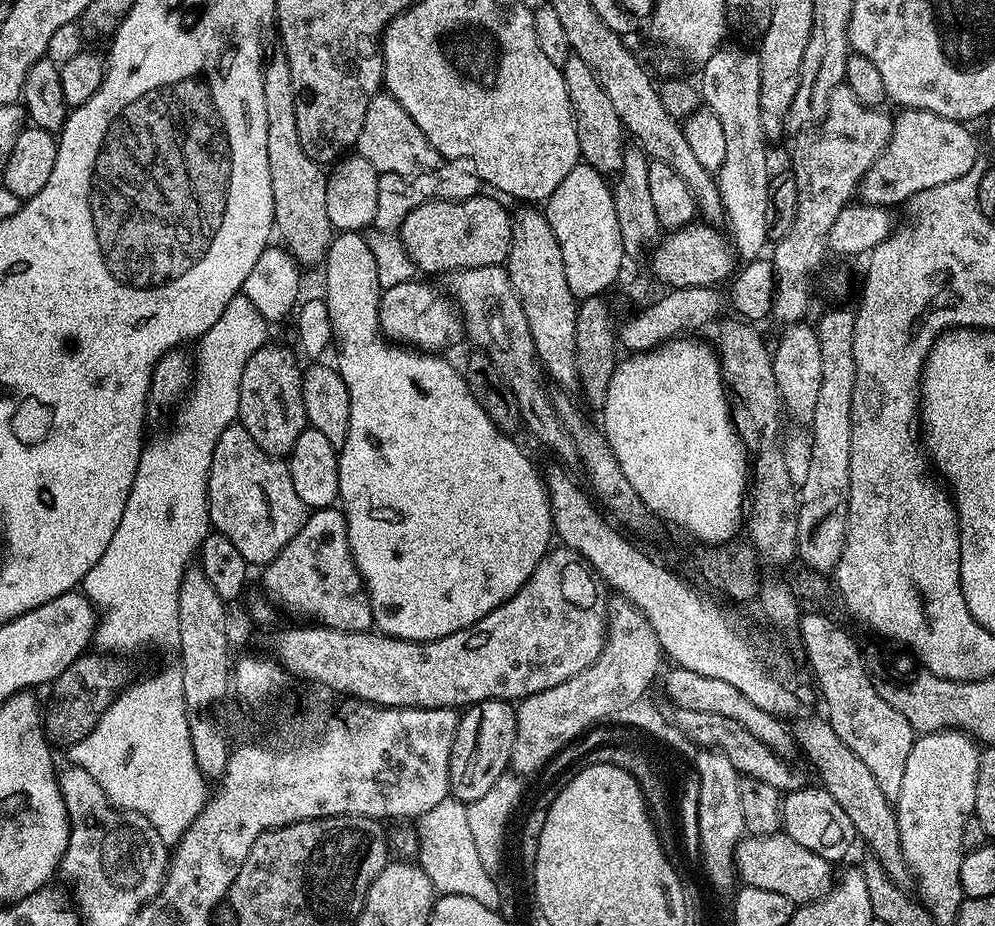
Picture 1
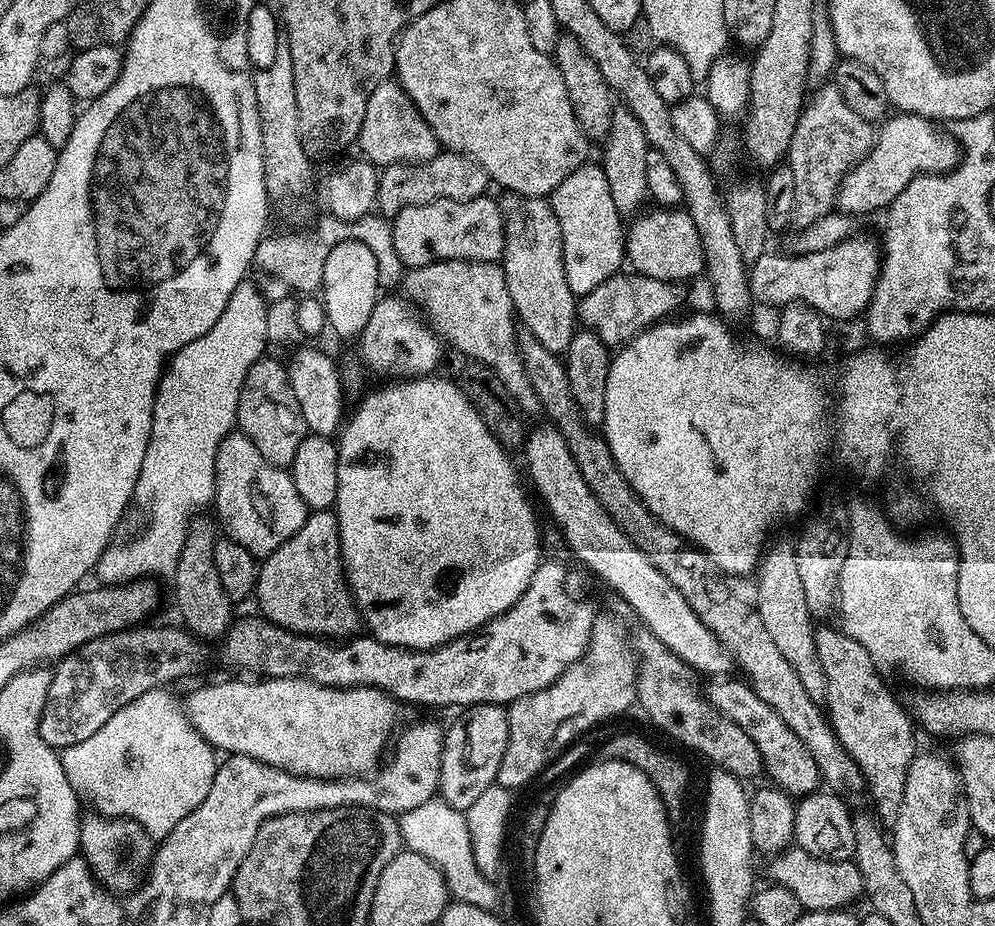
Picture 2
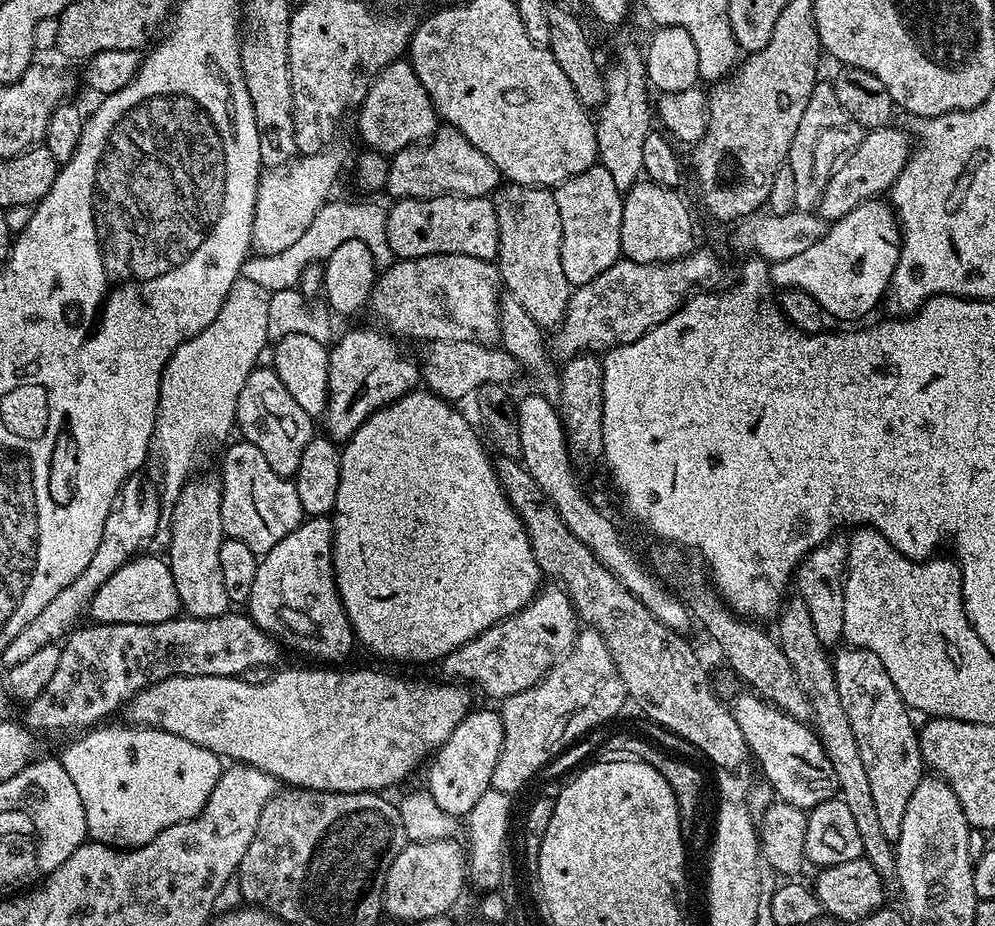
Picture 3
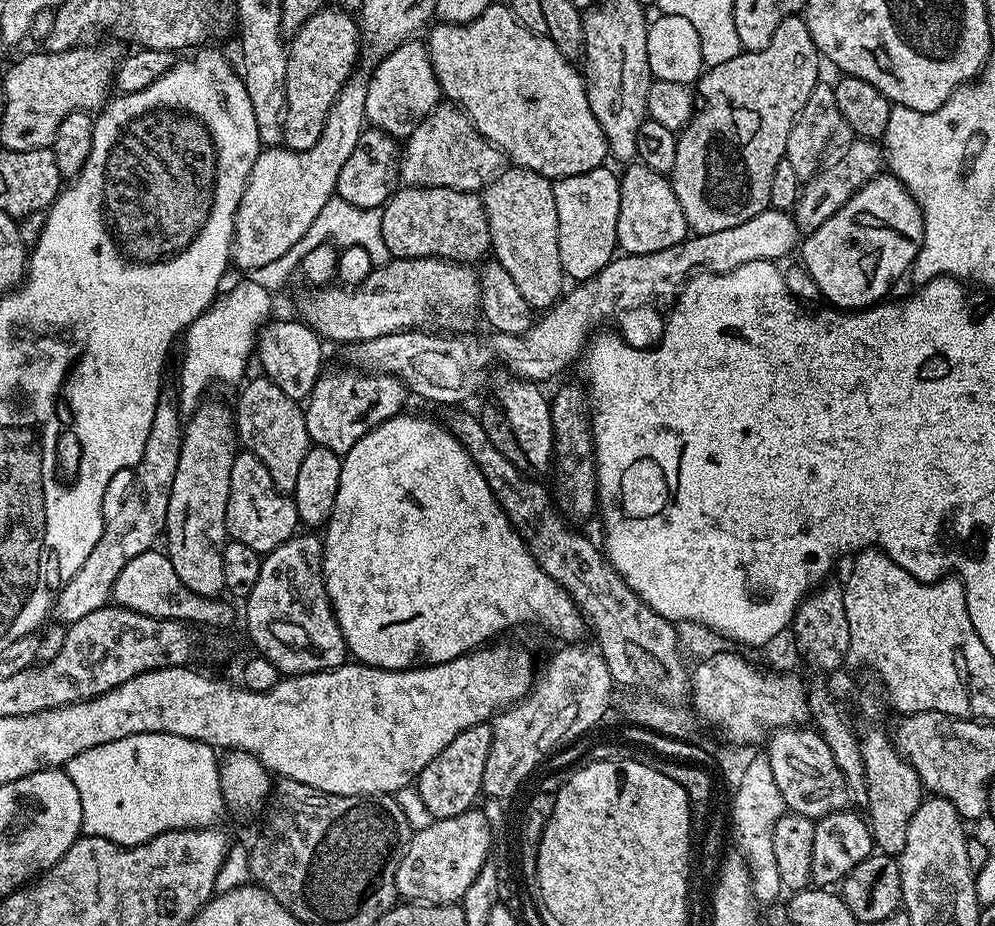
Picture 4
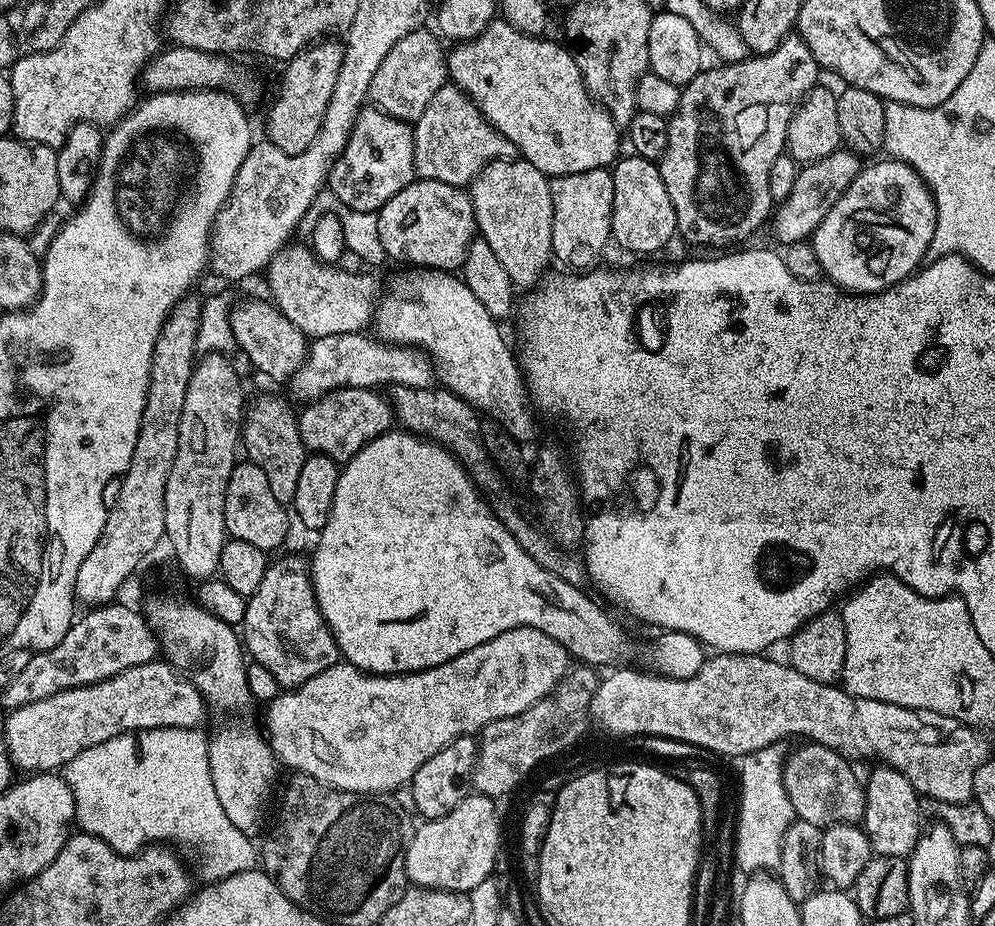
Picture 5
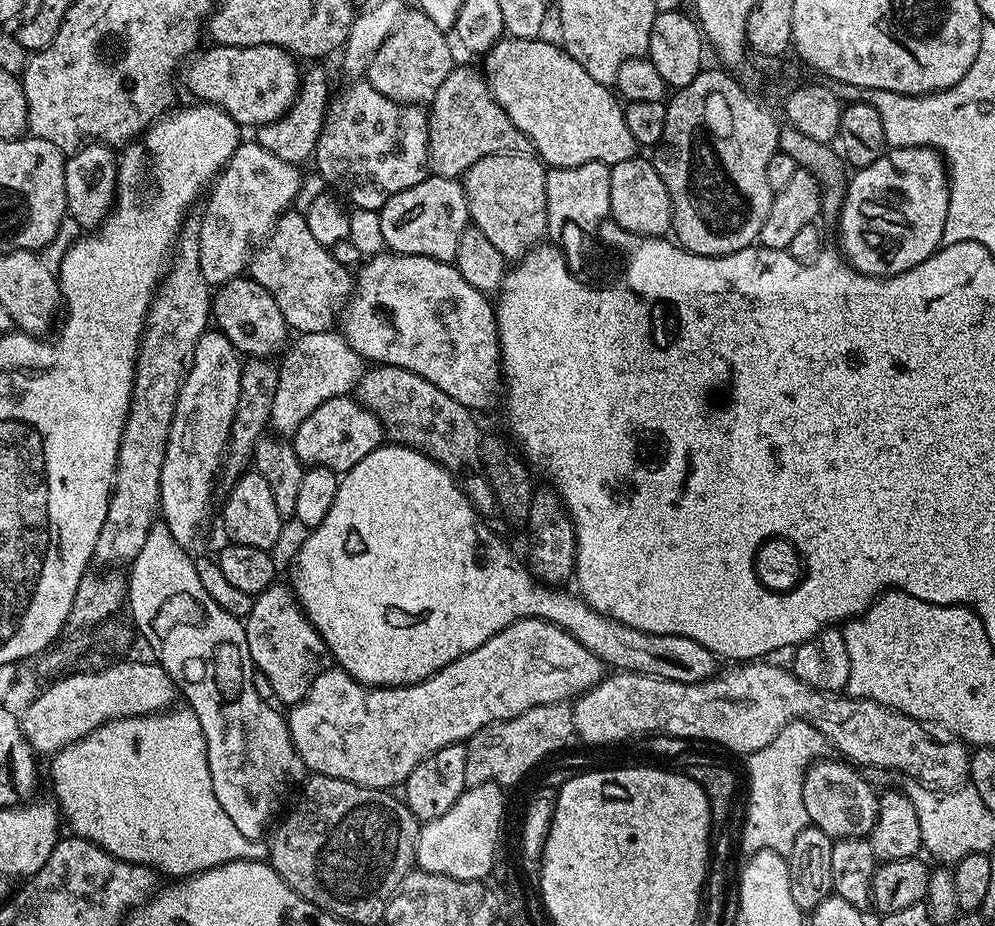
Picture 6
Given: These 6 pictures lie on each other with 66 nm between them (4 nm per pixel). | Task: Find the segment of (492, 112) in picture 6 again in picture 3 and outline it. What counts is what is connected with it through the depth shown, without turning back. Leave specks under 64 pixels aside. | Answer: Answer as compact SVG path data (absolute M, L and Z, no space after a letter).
M441 127L432 139L423 146L403 148L395 153L388 162L388 183L386 192L392 195L393 201L398 200L425 200L435 196L486 196L491 197L496 189L501 187L502 177L500 171L456 128Z

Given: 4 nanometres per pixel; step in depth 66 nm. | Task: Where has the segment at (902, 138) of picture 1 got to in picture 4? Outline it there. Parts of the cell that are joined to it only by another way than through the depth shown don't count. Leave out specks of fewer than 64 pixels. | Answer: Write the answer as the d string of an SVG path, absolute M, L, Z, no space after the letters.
M853 139L842 154L842 158L838 158L838 162L826 166L818 174L811 176L809 180L803 181L794 209L797 228L811 230L822 226L822 222L826 222L826 218L838 214L838 210L842 210L842 206L846 206L846 202L850 202L850 198L859 188L866 186L866 182L881 175L885 164L886 156L877 141Z

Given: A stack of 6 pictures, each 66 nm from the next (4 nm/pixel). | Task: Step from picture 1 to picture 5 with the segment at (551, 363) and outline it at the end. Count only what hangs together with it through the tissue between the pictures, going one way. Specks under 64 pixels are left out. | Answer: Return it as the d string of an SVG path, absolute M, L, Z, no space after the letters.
M523 158L495 160L486 164L476 175L470 185L470 195L479 239L485 240L490 250L494 250L494 255L501 260L517 289L537 287L548 263L554 260L554 202L549 177Z

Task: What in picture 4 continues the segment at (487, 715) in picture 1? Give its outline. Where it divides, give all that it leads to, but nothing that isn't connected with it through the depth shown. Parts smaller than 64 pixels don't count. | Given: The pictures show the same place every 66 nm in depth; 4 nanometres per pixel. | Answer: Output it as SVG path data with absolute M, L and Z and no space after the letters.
M491 723L470 726L470 730L462 730L462 734L458 734L458 738L454 738L454 742L450 742L450 746L446 746L446 750L442 750L442 754L438 754L438 758L434 758L434 762L416 777L414 785L433 820L454 818L475 805L472 803L476 795L479 797L482 792L482 773L486 770L491 741Z

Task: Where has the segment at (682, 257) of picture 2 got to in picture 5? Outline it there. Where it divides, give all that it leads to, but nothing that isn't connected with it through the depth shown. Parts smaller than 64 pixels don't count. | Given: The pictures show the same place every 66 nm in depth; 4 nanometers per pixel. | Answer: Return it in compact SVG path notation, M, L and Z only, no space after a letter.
M624 154L611 165L614 182L614 206L612 207L612 240L620 243L628 252L656 252L671 242L677 235L674 202L670 202L670 194L666 194L666 182L662 182L662 174L657 161L647 160L635 154Z

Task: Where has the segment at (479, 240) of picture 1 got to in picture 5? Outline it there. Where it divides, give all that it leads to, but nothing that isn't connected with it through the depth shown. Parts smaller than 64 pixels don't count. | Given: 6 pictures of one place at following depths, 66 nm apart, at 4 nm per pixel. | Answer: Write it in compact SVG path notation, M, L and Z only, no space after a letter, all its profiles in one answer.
M419 178L407 184L386 206L376 213L378 218L378 238L382 238L382 250L389 261L397 260L400 266L417 268L436 268L440 272L455 273L463 269L466 250L477 235L476 219L471 195L464 188L455 188L446 182L421 180Z

